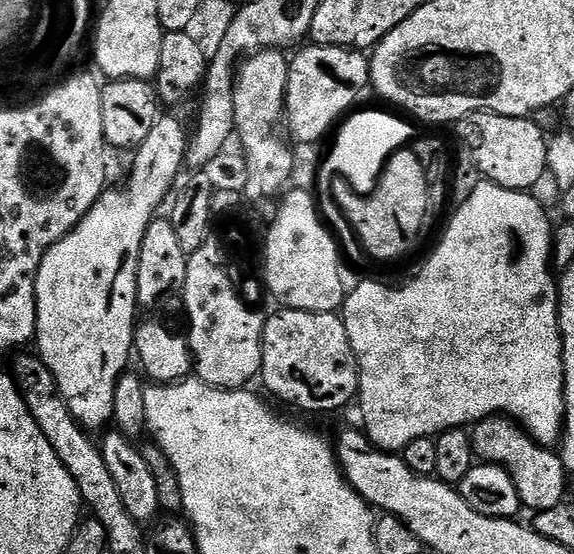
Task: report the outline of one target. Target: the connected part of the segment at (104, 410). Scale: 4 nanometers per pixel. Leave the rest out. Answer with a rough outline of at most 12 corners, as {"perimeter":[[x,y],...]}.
{"perimeter":[[160,115],[127,185],[39,264],[34,343],[82,428],[133,360],[141,242],[184,171]]}

